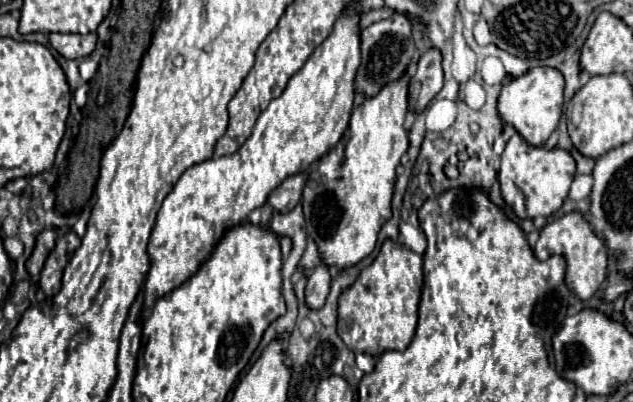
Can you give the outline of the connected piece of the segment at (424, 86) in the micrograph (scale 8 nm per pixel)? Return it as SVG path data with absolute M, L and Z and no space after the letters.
M427 48L419 62L417 62L417 70L415 70L415 80L421 82L421 94L419 100L415 104L415 110L421 112L427 108L427 104L439 94L439 90L443 88L443 68L441 68L441 52L437 48Z

